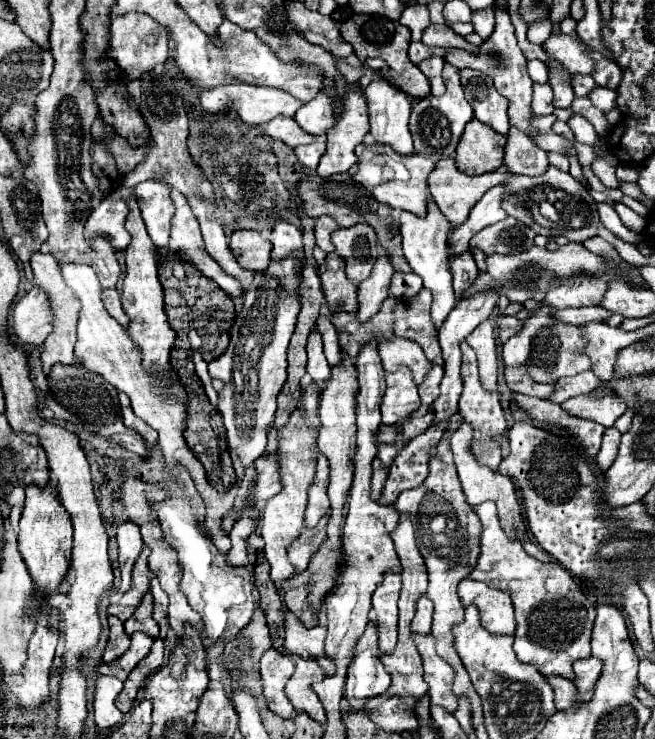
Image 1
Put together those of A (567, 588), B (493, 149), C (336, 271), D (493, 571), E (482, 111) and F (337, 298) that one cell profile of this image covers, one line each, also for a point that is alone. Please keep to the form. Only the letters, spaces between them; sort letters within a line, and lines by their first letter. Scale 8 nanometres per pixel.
A D
B
C F
E

